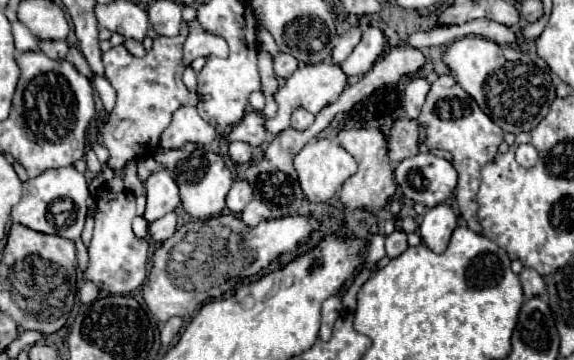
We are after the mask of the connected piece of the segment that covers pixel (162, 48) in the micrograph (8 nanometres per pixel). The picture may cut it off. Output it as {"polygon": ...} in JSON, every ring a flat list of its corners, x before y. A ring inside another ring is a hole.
{"polygon":[[182,21,180,35,176,37,158,35,154,39,154,47,142,59,128,53,124,45,112,47,102,55,106,67,106,79,118,93,116,107,110,113,108,123,100,129,104,145,110,151,108,167,112,167,114,171,120,173,126,161,130,159,154,155,160,141,160,133,170,125,172,113,182,105,198,103,198,95,194,91,188,91,186,85,182,83,182,73,186,69,182,47,186,35,188,35,188,23]]}

